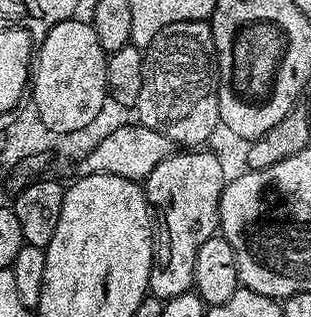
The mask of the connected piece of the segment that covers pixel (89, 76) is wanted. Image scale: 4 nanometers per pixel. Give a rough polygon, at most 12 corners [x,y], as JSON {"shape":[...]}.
{"shape":[[62,18],[35,52],[31,94],[50,133],[107,101],[107,54],[88,19]]}

